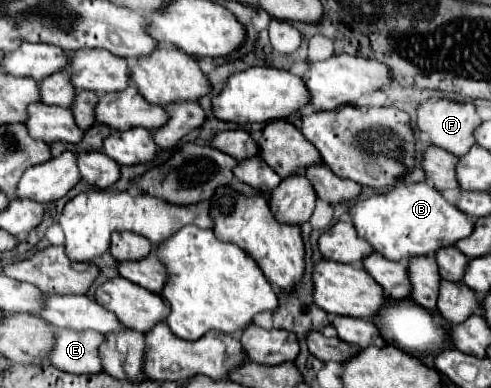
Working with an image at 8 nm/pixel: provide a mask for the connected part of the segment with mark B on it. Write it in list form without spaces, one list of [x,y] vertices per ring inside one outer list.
[[[397,182],[387,192],[379,192],[365,200],[353,202],[349,216],[357,234],[367,240],[371,248],[395,262],[407,262],[411,256],[435,254],[435,250],[453,246],[457,240],[467,238],[473,230],[471,218],[449,204],[429,182]]]

